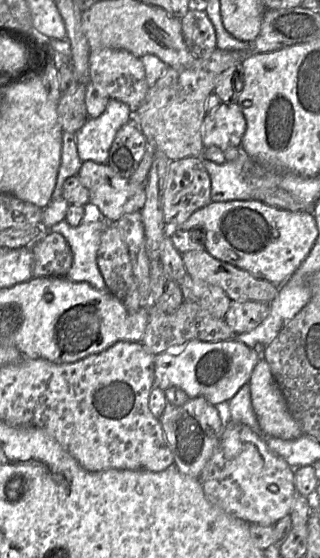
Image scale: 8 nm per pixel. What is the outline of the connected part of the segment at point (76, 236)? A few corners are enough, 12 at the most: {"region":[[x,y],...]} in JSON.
{"region":[[66,220],[48,228],[68,242],[73,262],[66,277],[108,291],[97,265],[109,223]]}

